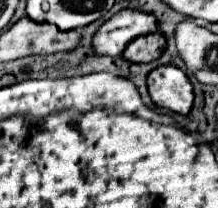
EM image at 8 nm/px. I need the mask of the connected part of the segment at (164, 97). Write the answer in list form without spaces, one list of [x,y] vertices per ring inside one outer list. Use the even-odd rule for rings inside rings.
[[[157,67],[147,75],[147,87],[153,103],[175,113],[187,115],[193,105],[193,87],[187,75],[173,67]]]

